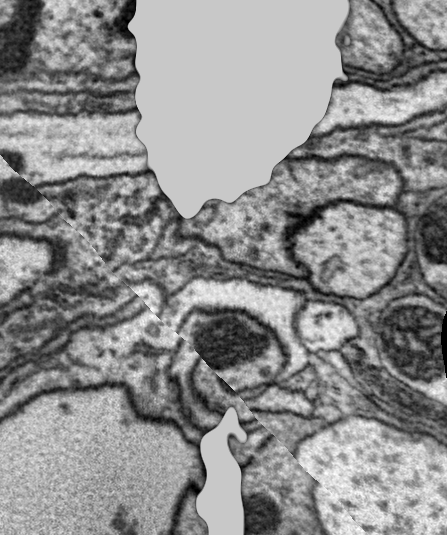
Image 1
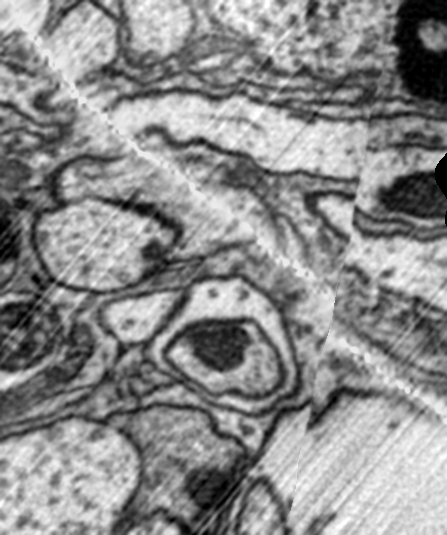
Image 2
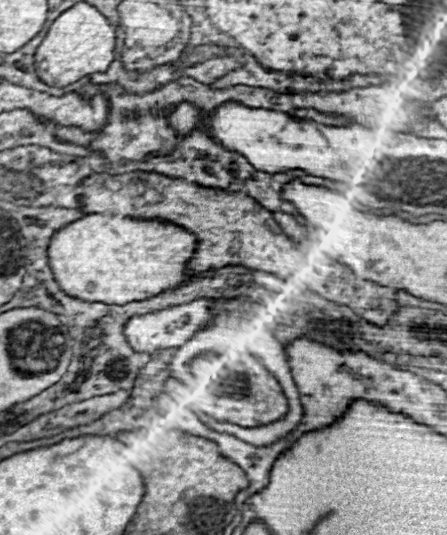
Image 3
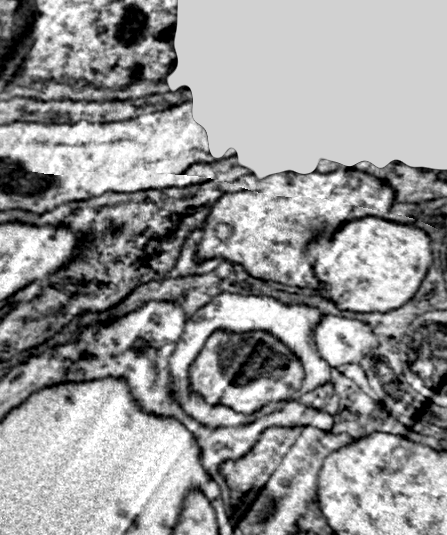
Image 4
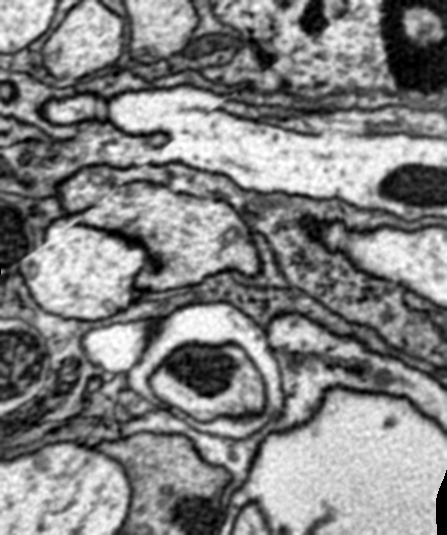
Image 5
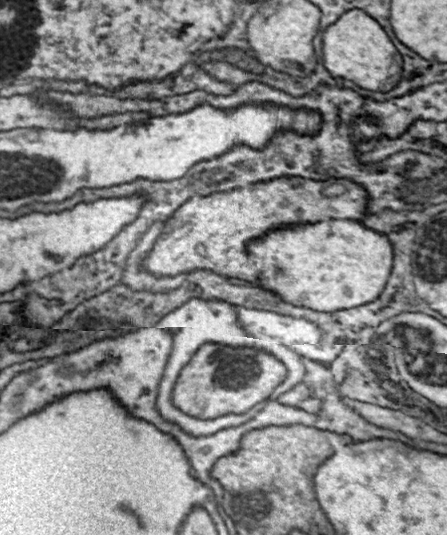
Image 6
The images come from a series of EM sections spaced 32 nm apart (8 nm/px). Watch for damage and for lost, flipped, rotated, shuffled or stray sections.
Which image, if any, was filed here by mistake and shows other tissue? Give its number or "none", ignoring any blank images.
none

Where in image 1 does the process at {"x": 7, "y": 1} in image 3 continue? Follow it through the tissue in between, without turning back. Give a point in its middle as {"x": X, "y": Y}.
{"x": 434, "y": 2}

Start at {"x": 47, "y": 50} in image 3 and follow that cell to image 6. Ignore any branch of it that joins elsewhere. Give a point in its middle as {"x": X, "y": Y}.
{"x": 356, "y": 49}

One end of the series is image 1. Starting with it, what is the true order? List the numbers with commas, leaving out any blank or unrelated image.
1, 4, 5, 2, 6, 3

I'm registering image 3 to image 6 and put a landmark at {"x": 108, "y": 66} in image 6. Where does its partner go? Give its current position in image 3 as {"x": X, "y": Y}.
{"x": 329, "y": 60}

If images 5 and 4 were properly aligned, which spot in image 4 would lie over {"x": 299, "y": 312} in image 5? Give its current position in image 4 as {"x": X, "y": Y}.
{"x": 148, "y": 305}

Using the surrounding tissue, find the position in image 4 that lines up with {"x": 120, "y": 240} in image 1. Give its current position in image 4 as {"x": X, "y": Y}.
{"x": 145, "y": 254}

